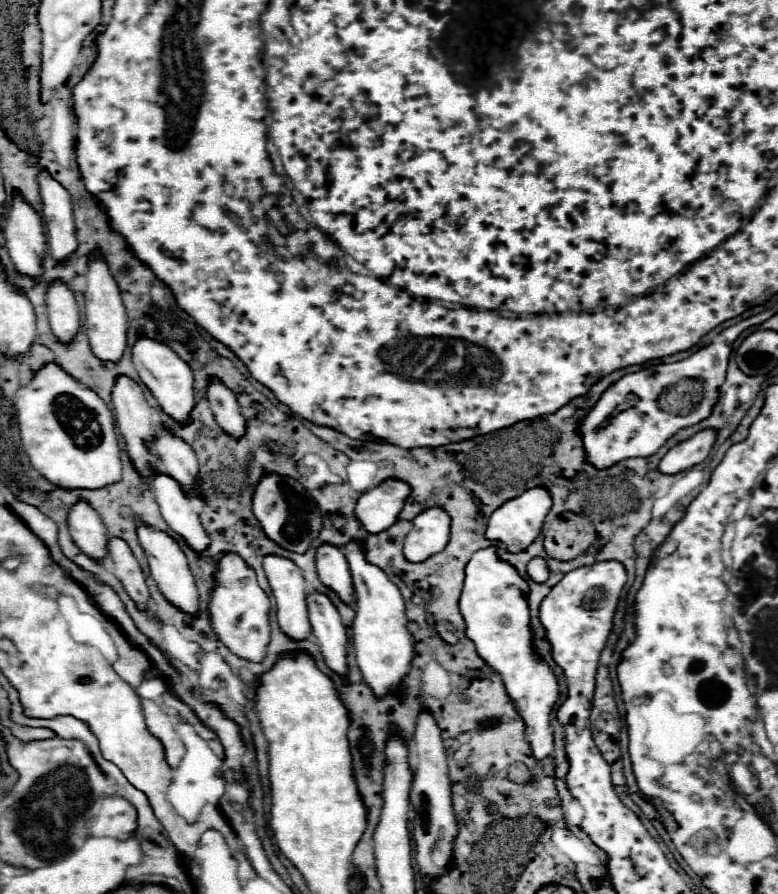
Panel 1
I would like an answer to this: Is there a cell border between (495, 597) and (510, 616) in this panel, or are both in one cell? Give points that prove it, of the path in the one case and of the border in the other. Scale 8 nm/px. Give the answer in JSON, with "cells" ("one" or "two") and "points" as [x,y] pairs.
{"cells":"one","points":[[504,607]]}

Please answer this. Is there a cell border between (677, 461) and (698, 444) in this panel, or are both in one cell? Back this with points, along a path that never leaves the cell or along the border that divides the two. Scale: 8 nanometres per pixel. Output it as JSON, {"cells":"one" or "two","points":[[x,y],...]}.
{"cells":"one","points":[[687,451]]}

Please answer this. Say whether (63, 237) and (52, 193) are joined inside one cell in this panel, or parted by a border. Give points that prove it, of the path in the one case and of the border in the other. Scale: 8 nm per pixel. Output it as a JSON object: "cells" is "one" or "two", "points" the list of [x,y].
{"cells":"one","points":[[59,217]]}

